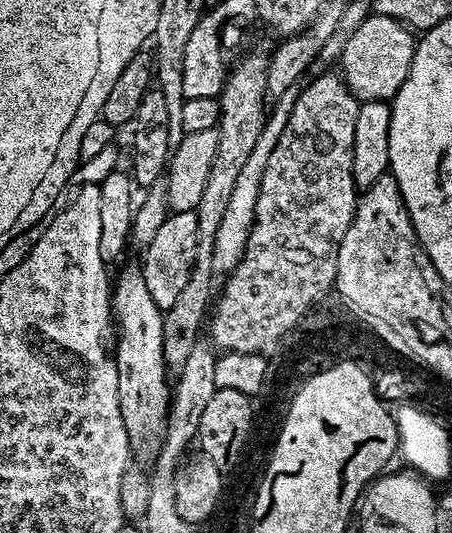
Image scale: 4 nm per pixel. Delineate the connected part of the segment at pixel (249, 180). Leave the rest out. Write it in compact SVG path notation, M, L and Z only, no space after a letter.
M297 81L290 86L285 93L275 97L275 106L269 111L268 117L264 121L263 130L258 136L257 145L250 150L250 155L246 158L245 165L242 166L241 173L238 174L237 183L230 194L229 205L226 206L225 213L222 214L222 221L218 225L218 231L214 238L214 251L211 255L211 270L218 278L227 277L237 268L238 262L244 256L246 242L249 240L249 232L255 224L256 208L258 200L258 190L261 189L262 174L265 173L266 163L270 158L270 151L278 144L282 131L289 121L290 112L293 110L294 102L301 94L303 83Z

